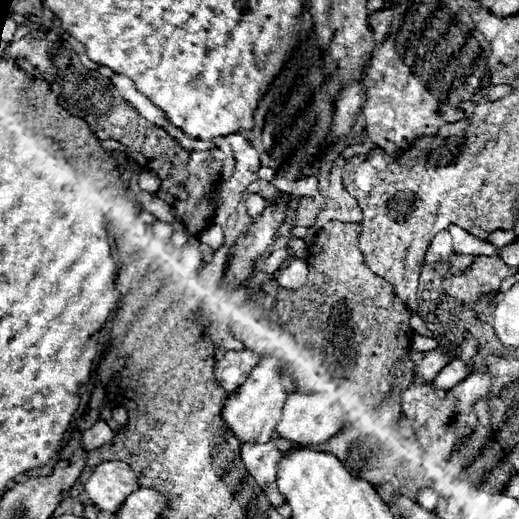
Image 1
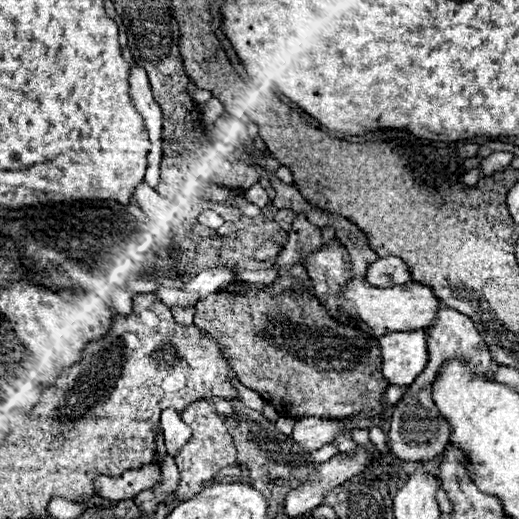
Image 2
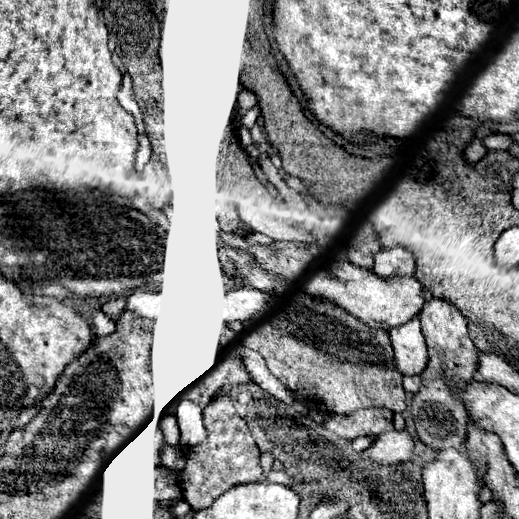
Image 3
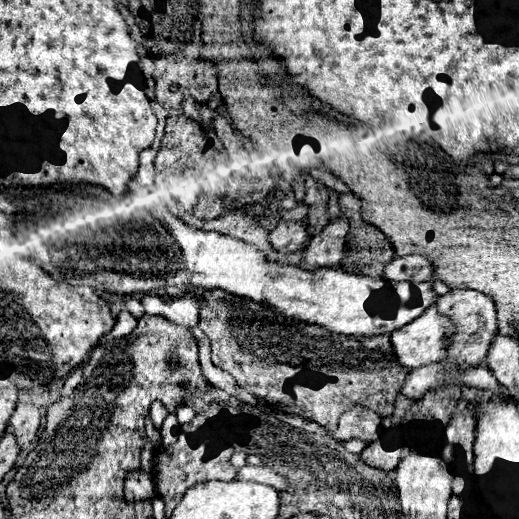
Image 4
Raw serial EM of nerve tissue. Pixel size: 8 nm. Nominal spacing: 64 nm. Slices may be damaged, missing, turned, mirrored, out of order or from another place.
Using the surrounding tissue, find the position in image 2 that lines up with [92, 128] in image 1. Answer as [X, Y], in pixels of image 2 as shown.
[182, 57]

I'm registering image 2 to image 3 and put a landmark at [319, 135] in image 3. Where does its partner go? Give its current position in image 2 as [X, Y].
[296, 111]

